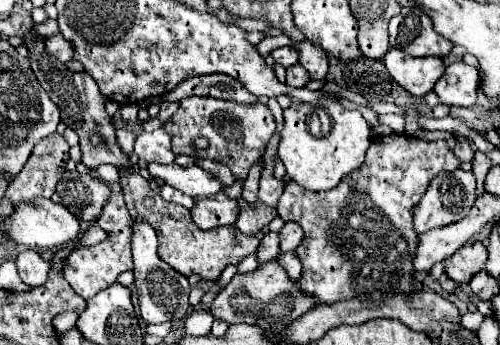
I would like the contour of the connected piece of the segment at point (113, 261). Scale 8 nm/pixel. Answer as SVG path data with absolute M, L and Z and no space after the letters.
M120 190L112 192L110 202L104 206L104 212L96 222L98 222L98 226L102 226L102 230L108 232L108 238L104 242L96 244L96 246L78 248L64 260L64 278L70 282L74 292L80 294L84 300L90 300L100 290L114 284L116 278L122 272L132 270L132 248L130 248L132 218L130 218L130 214L126 210L126 204L124 204L124 198L122 198Z

